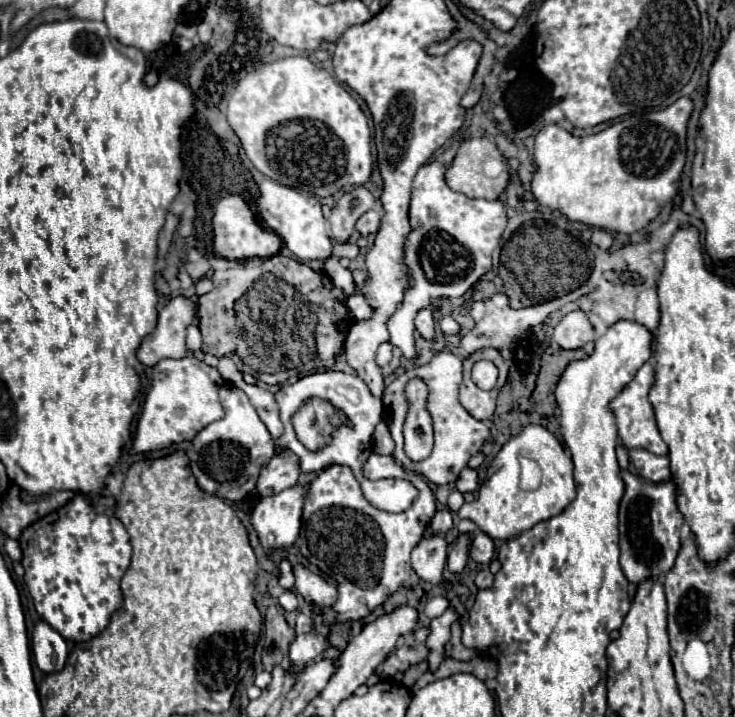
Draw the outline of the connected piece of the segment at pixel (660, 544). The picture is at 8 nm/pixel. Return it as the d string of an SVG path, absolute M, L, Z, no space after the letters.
M622 471L626 491L620 503L620 565L628 581L642 583L648 577L664 577L680 549L680 527L684 517L678 509L678 487L672 479L662 483L638 481L630 471Z

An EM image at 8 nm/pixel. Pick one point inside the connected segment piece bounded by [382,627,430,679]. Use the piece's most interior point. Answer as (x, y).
(410, 651)

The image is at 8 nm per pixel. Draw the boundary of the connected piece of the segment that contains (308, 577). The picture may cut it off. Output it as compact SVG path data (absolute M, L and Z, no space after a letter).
M296 565L294 567L294 575L296 575L296 583L294 583L294 589L308 601L308 603L314 603L314 605L320 605L320 607L328 607L336 601L336 587L334 583L322 579L320 575L312 573L310 569L302 567L302 565Z

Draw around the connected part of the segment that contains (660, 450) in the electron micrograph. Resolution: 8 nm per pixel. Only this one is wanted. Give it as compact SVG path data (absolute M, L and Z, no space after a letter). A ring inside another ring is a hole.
M644 363L634 379L618 393L618 397L610 403L610 411L614 413L616 417L616 427L618 427L618 435L622 439L622 443L628 447L628 449L634 449L634 447L640 447L640 449L648 449L652 451L654 455L668 455L668 445L664 443L664 439L660 437L660 431L656 427L656 419L654 419L654 411L652 411L652 405L648 401L648 391L654 383L654 367L650 363Z

